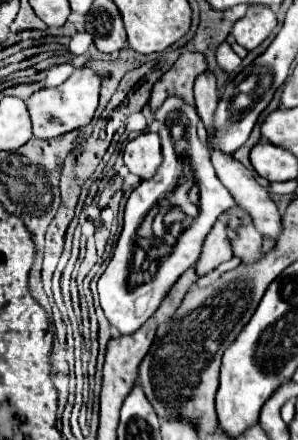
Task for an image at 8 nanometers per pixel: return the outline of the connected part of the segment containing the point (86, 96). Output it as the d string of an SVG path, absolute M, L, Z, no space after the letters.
M79 67L63 85L35 91L27 101L31 121L33 121L33 135L39 139L53 139L73 129L89 125L99 103L99 89L101 89L99 75L89 67Z

